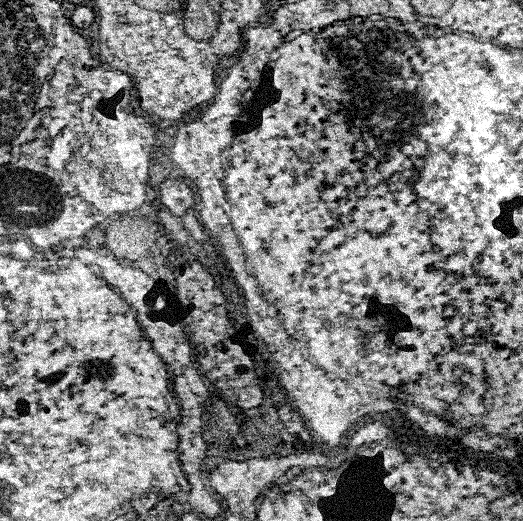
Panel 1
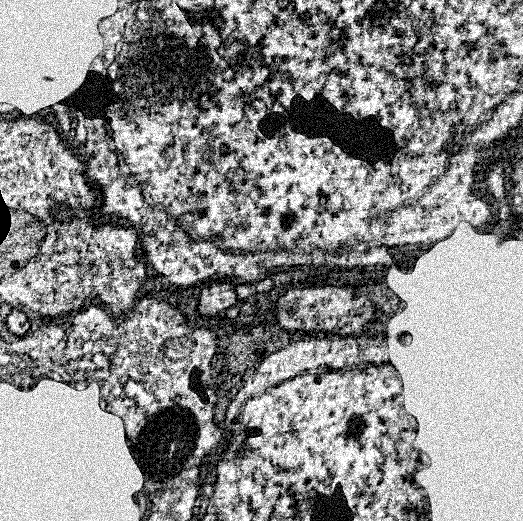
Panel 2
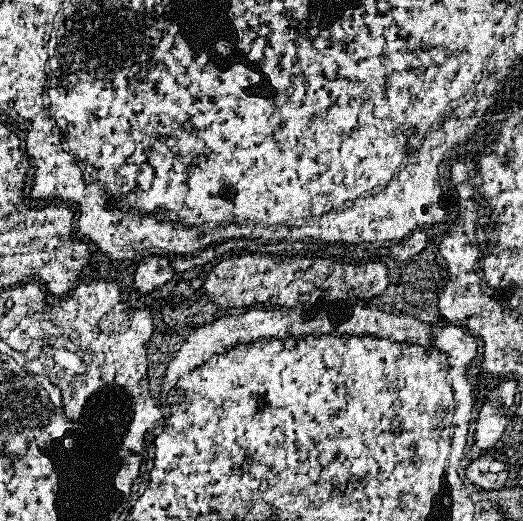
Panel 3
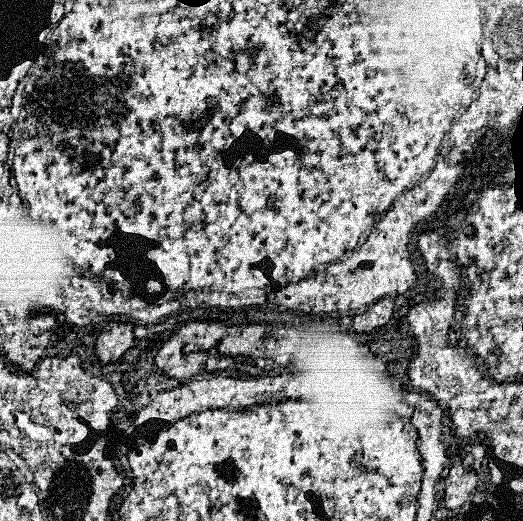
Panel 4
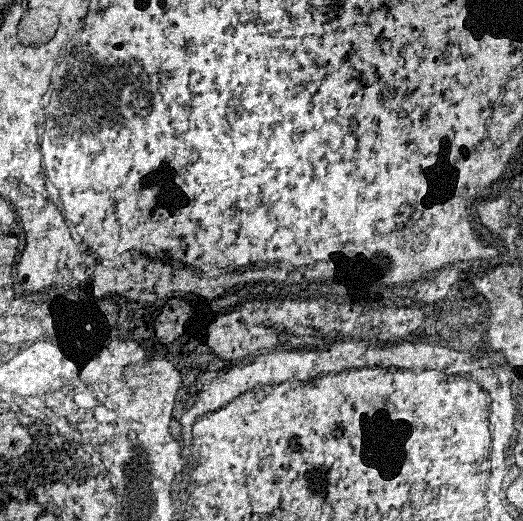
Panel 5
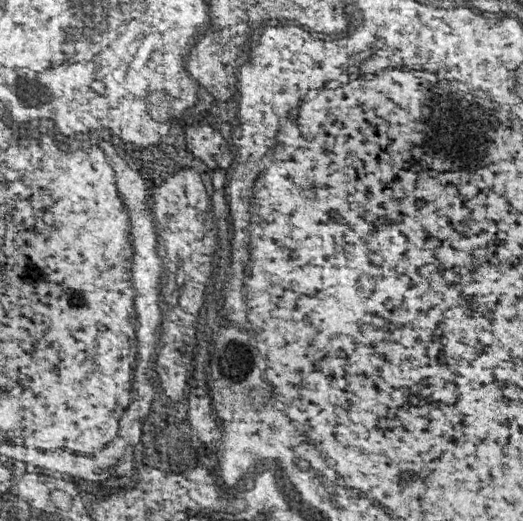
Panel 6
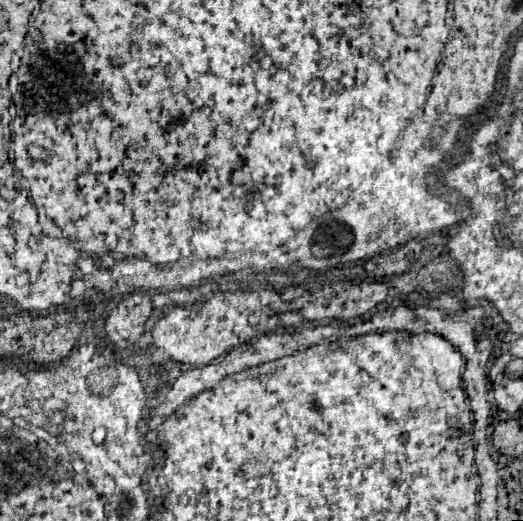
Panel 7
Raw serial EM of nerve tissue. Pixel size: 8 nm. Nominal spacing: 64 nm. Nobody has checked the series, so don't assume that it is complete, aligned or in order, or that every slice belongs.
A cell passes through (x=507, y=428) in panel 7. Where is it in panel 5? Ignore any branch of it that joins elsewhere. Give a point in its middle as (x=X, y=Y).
(x=522, y=500)

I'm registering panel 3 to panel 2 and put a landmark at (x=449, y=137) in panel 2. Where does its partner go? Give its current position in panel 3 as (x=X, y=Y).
(x=408, y=130)

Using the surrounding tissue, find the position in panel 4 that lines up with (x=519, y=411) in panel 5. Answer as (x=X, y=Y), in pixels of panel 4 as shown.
(x=452, y=447)

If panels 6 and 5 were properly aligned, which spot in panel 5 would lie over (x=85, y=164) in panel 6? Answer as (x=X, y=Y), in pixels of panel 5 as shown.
(x=203, y=442)

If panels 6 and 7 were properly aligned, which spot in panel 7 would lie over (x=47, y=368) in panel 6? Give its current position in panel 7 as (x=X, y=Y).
(x=388, y=419)

